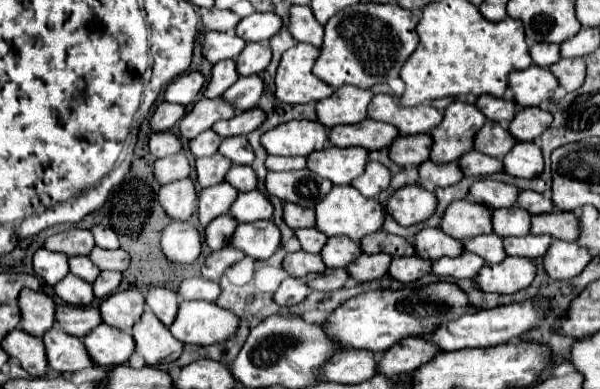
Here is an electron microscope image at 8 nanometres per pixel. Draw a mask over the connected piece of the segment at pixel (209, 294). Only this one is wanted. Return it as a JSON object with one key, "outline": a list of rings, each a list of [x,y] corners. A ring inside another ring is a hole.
{"outline":[[[193,277],[181,283],[177,295],[181,299],[205,299],[205,301],[217,301],[221,295],[221,285],[217,281],[209,281],[203,277]]]}

